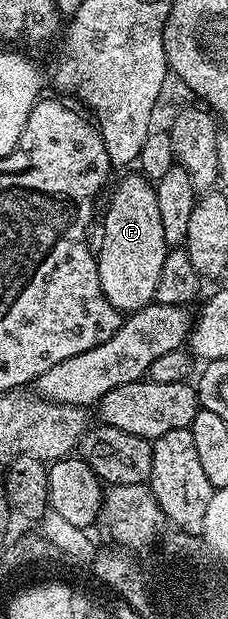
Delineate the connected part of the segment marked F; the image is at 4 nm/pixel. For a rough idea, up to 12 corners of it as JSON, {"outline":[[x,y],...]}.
{"outline":[[129,173],[105,209],[103,295],[150,304],[166,252],[154,182]]}

